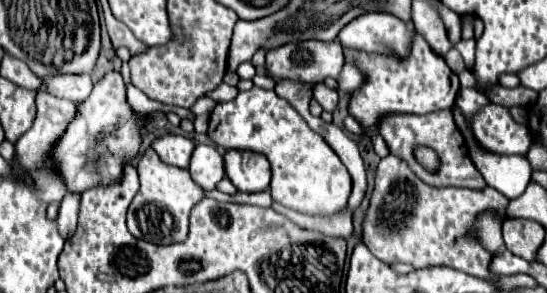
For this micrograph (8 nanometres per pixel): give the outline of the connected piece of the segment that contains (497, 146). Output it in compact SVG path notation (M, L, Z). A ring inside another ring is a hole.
M503 106L481 108L471 119L475 138L483 148L495 154L519 154L527 156L531 146L531 136L525 124L517 124L511 112Z

